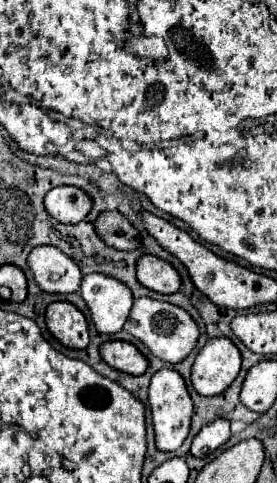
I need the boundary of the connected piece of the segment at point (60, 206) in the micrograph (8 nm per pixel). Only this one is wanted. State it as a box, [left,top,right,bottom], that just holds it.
[45,186,93,224]

